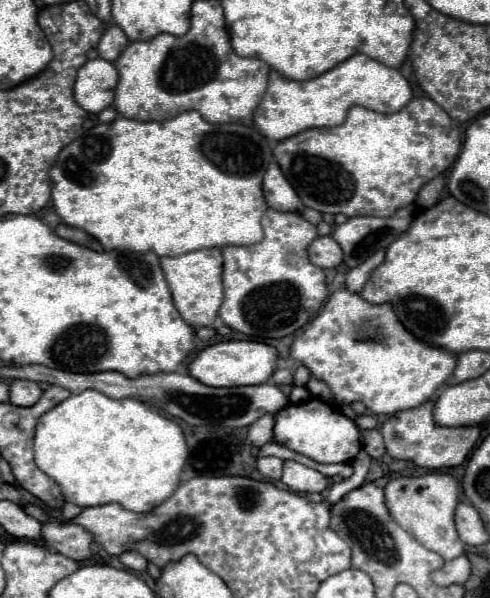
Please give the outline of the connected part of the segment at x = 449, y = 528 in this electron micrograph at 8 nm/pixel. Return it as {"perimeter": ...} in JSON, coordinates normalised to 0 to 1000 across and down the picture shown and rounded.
{"perimeter":[[[876,789],[863,796],[827,796],[794,803],[786,813],[786,843],[798,866],[835,893],[843,893],[871,920],[924,936],[949,923],[949,910],[929,886],[929,849],[937,839],[933,803],[904,789]]]}

